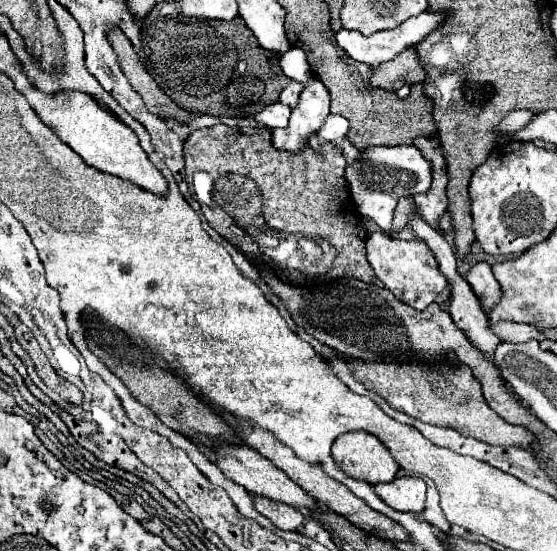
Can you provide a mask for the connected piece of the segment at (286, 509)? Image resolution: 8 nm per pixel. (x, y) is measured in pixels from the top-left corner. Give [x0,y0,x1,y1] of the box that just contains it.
[253,496,305,532]

